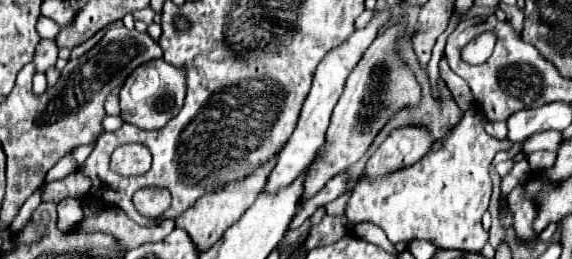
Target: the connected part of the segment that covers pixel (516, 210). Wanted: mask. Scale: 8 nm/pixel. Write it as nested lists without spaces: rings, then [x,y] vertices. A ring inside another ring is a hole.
[[[524,185],[516,187],[510,195],[508,195],[508,201],[510,201],[510,209],[514,213],[514,231],[516,231],[516,237],[518,239],[524,239],[524,241],[530,241],[534,239],[534,231],[532,231],[532,221],[536,217],[536,207],[530,199],[522,197],[524,195]]]

